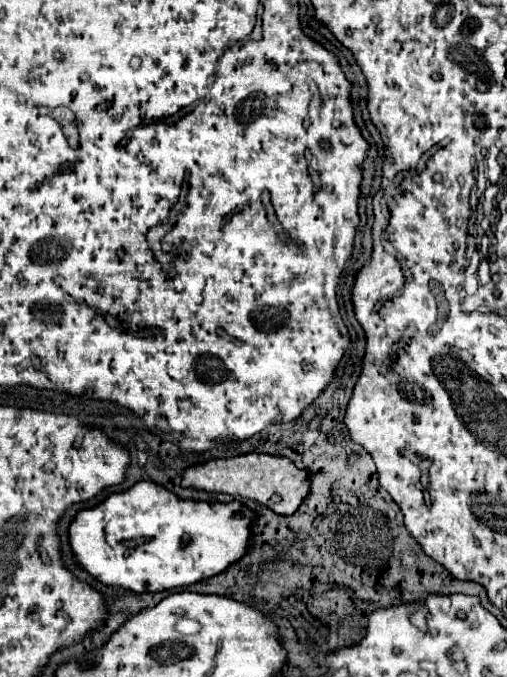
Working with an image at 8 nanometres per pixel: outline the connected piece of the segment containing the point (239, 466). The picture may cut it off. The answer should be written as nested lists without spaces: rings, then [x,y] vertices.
[[[248,453],[240,457],[230,459],[212,459],[204,465],[190,467],[182,477],[184,487],[196,487],[204,491],[216,491],[216,493],[228,493],[234,497],[246,497],[254,499],[266,507],[270,507],[278,515],[292,515],[304,501],[304,497],[310,493],[310,481],[308,481],[308,469],[296,467],[286,457],[274,457],[274,455],[260,455],[260,453]]]

